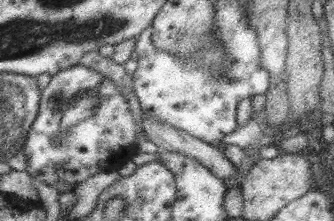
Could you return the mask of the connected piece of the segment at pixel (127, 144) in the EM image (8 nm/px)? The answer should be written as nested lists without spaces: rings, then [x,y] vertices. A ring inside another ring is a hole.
[[[73,65],[54,73],[47,86],[40,91],[37,116],[22,145],[26,155],[29,177],[34,177],[54,186],[58,180],[70,184],[71,190],[81,181],[99,171],[116,169],[137,152],[135,147],[138,127],[135,125],[131,109],[118,87],[108,77],[83,65]]]

